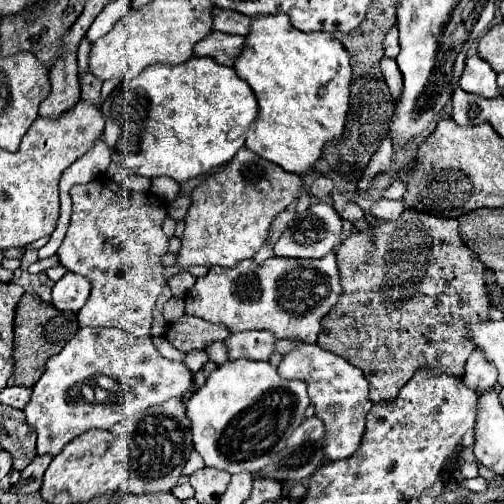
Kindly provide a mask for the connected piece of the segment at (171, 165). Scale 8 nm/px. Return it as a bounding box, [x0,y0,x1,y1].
[100,56,258,182]

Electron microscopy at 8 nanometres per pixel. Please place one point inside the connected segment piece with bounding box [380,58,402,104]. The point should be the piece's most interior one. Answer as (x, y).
(393, 78)

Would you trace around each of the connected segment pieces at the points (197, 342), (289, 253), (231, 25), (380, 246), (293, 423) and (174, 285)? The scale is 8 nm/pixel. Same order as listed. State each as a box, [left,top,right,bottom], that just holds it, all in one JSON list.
[[164,314,230,352],[274,202,342,258],[212,8,250,36],[318,210,488,404],[186,360,308,474],[168,272,196,298]]

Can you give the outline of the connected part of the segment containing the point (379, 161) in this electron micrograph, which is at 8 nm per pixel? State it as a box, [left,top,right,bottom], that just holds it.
[358,134,394,192]

